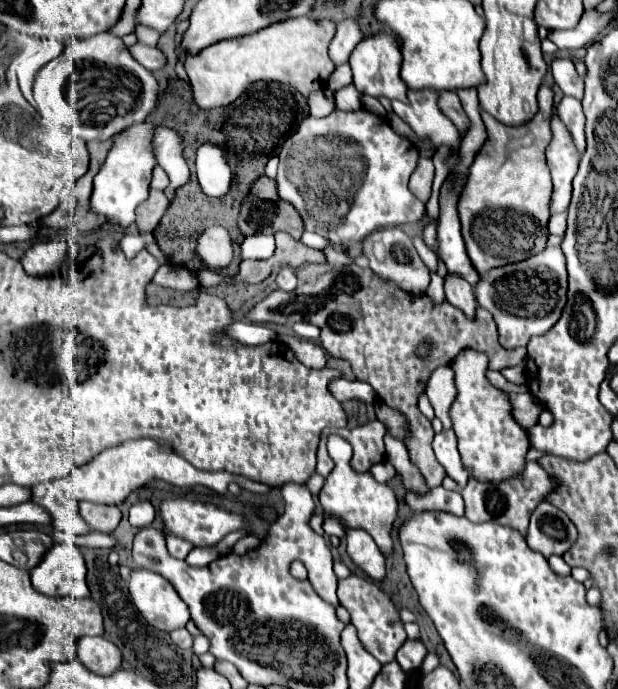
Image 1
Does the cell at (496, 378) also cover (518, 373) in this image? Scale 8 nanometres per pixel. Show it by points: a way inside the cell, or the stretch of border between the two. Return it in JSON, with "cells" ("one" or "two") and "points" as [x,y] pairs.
{"cells":"two","points":[[502,371],[503,376],[505,376],[505,378],[509,382],[511,382],[511,384],[526,384]]}

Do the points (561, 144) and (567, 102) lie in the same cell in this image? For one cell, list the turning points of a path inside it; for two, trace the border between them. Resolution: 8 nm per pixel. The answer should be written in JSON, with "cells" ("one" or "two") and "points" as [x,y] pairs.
{"cells":"two","points":[[555,110],[559,120],[563,122],[564,127],[567,127],[568,135],[571,135],[572,143],[581,156]]}

